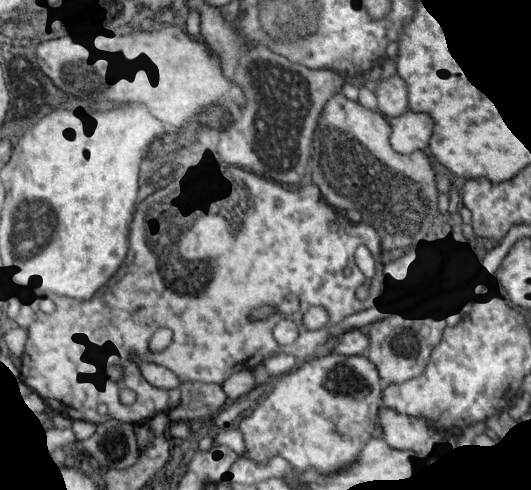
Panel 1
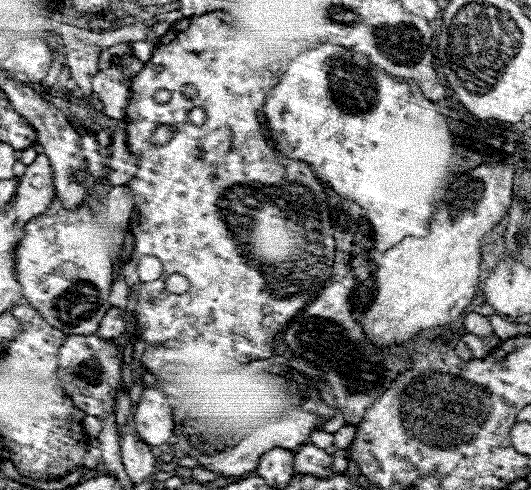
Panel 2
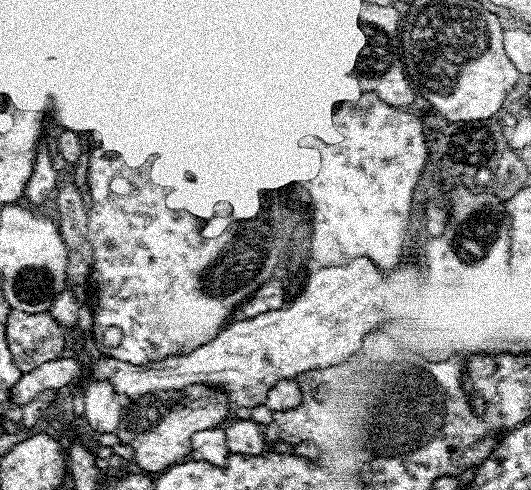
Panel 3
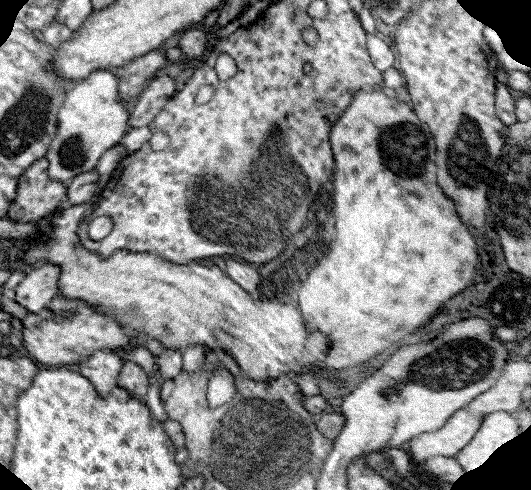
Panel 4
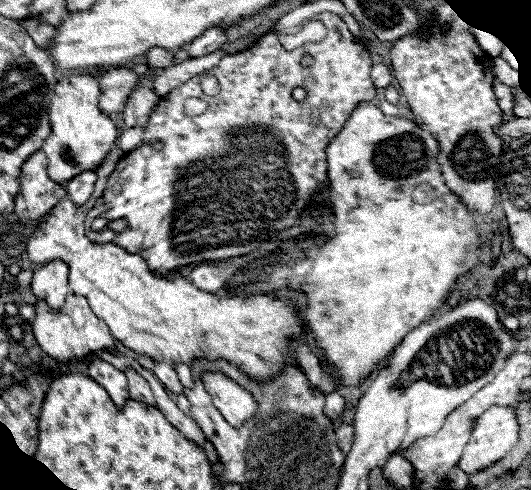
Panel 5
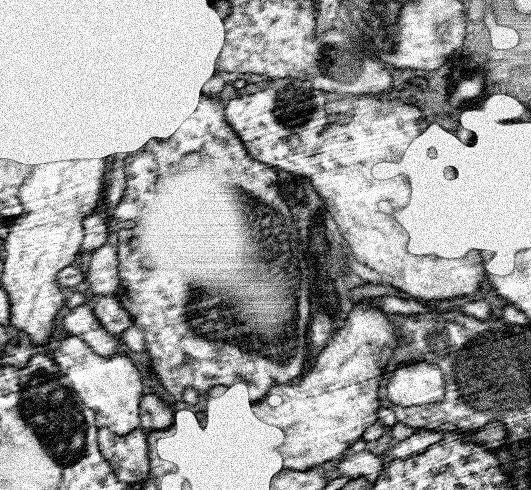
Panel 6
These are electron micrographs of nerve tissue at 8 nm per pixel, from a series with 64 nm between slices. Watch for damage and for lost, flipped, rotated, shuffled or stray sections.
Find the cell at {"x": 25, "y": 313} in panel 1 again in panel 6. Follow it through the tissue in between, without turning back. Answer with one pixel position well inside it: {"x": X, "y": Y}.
{"x": 213, "y": 84}

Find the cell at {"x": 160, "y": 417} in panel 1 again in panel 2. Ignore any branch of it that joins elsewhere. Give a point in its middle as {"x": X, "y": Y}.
{"x": 115, "y": 96}

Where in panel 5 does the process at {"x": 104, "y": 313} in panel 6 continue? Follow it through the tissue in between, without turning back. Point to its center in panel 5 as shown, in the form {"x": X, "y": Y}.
{"x": 140, "y": 108}

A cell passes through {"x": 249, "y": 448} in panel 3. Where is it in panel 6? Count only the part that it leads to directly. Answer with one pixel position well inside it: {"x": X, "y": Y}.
{"x": 366, "y": 464}

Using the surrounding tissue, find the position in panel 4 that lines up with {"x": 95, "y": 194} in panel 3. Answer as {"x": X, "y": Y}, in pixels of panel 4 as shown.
{"x": 186, "y": 95}

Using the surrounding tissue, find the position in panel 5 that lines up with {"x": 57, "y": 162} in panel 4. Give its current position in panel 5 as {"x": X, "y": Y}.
{"x": 56, "y": 160}

